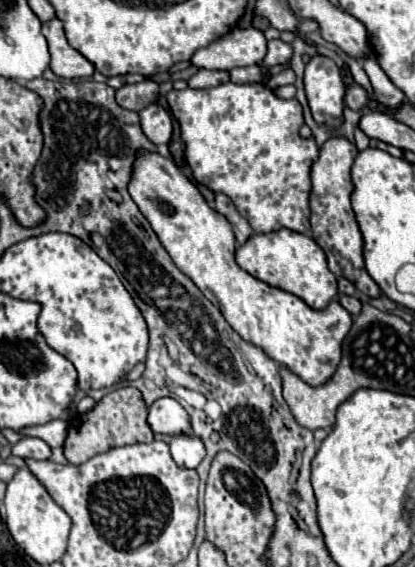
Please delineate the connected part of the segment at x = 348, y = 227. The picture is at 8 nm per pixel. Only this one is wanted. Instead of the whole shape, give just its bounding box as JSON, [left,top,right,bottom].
[311,138,383,300]

